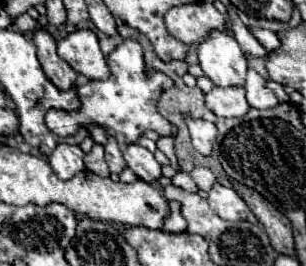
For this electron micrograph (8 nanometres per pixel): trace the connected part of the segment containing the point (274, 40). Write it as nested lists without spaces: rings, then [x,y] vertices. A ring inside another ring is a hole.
[[[252,30],[252,34],[268,48],[268,50],[278,50],[280,48],[280,38],[278,34],[270,32],[270,30]]]

